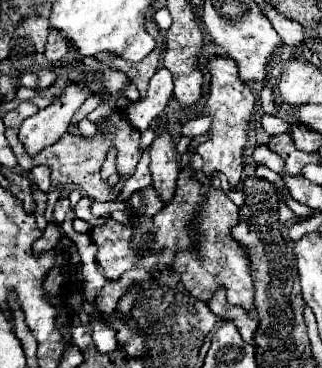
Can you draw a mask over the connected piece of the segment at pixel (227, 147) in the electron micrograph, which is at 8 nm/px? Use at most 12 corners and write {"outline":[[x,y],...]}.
{"outline":[[211,58],[205,116],[213,138],[195,148],[205,176],[231,188],[243,156],[255,94],[229,58]]}

